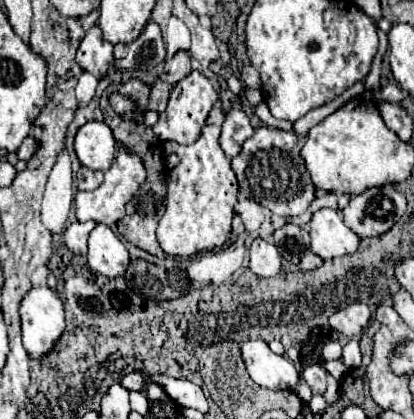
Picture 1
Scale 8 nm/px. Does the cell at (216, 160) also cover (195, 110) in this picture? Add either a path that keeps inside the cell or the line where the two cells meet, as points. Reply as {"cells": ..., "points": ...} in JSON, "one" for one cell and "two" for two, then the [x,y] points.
{"cells":"two","points":[[180,144],[183,146],[191,145],[200,138],[202,129],[206,125],[206,119],[210,116],[210,111],[215,107],[215,104],[220,103]]}

